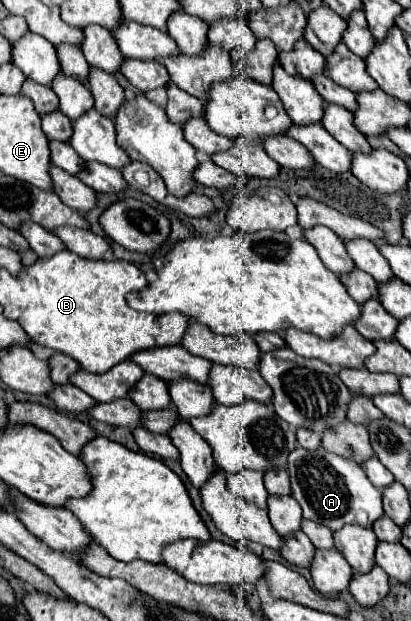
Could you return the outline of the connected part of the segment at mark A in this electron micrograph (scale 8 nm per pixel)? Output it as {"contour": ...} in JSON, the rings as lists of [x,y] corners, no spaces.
{"contour":[[[302,448],[294,450],[290,454],[290,470],[288,472],[290,472],[292,496],[302,506],[304,518],[324,524],[334,532],[346,524],[358,524],[364,528],[372,528],[374,522],[384,516],[380,490],[388,488],[394,482],[394,476],[390,474],[390,470],[386,470],[378,462],[376,456],[364,464],[364,470],[360,466],[356,466],[356,462],[350,462],[336,454],[330,454],[324,448],[316,450],[316,452],[308,452]]]}

